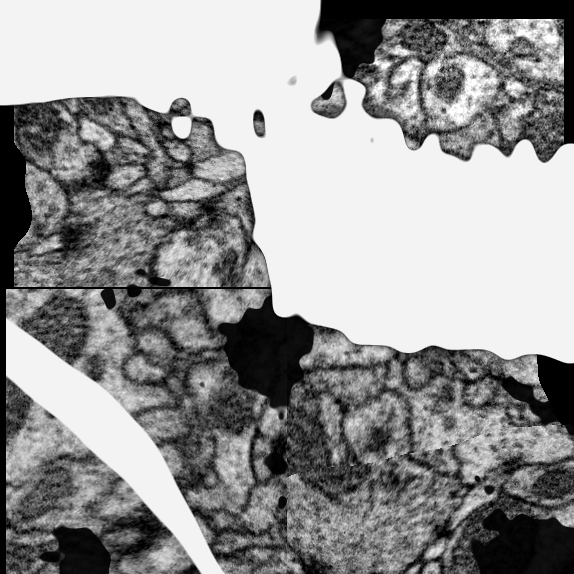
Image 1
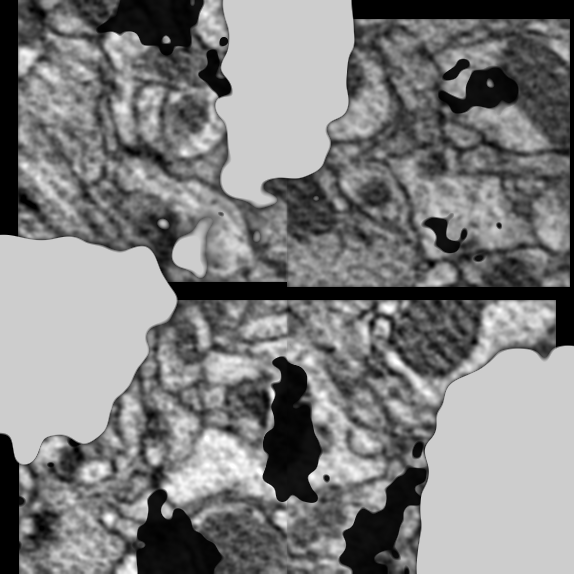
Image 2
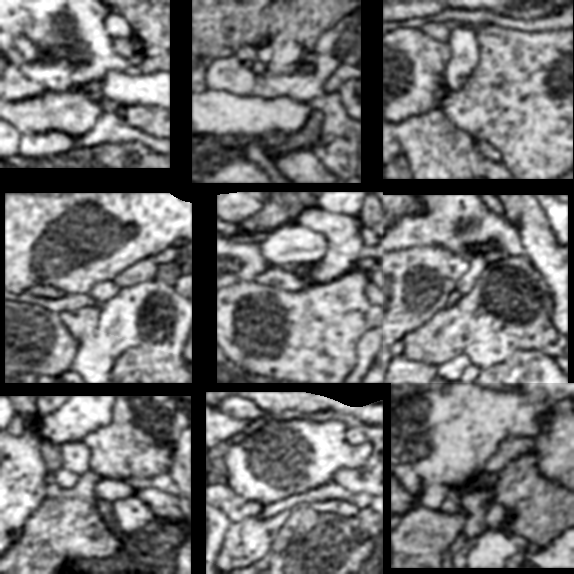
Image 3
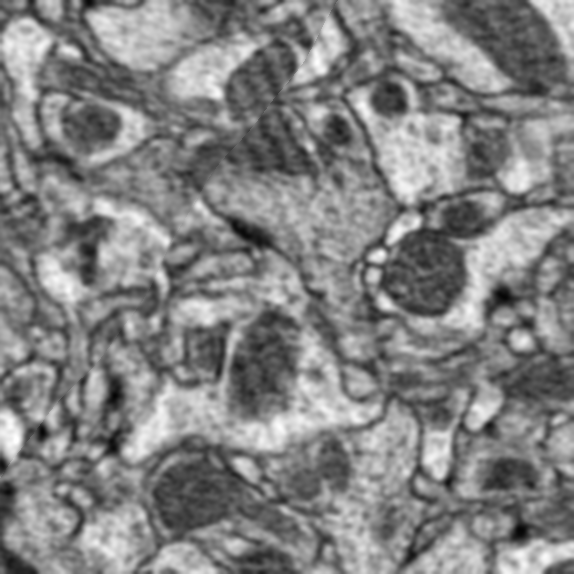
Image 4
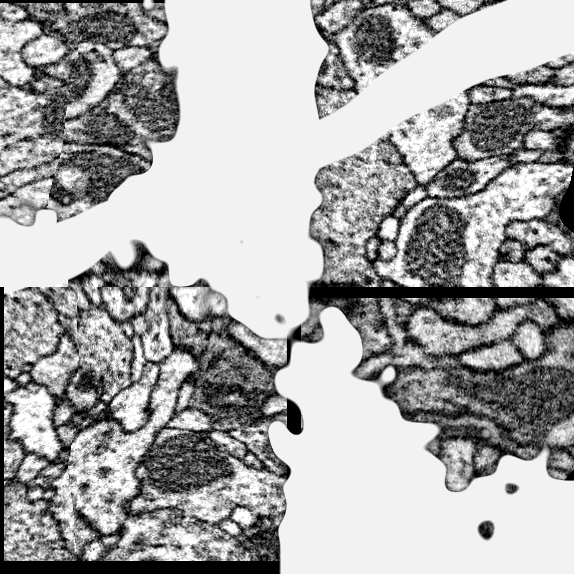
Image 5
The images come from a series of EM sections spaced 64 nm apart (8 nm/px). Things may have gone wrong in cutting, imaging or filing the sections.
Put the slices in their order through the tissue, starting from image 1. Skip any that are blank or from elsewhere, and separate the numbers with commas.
1, 2, 4, 5, 3

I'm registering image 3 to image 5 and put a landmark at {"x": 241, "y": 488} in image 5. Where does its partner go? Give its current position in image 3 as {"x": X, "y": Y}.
{"x": 462, "y": 330}

